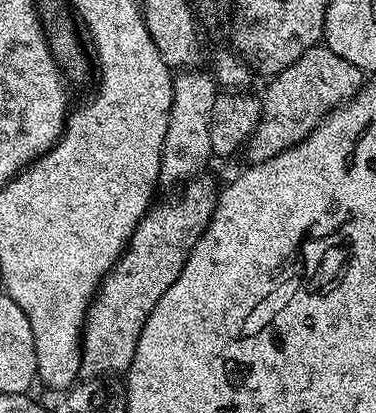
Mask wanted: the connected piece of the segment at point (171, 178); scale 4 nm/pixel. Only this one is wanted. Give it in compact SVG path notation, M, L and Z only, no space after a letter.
M180 71L172 79L170 123L160 160L160 185L183 187L205 172L208 160L213 160L210 143L210 115L218 96L218 85L211 72Z

